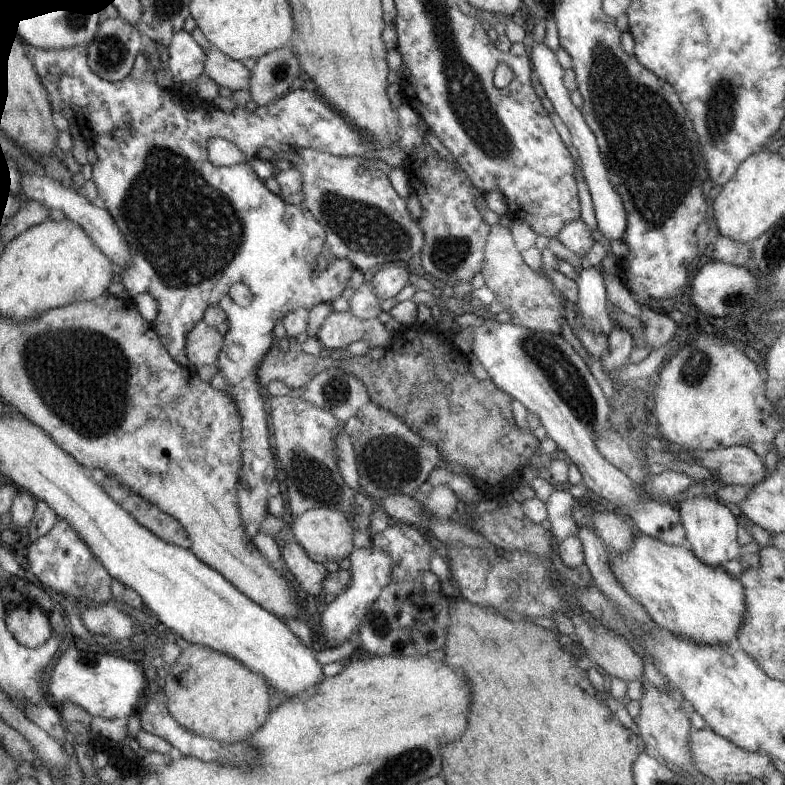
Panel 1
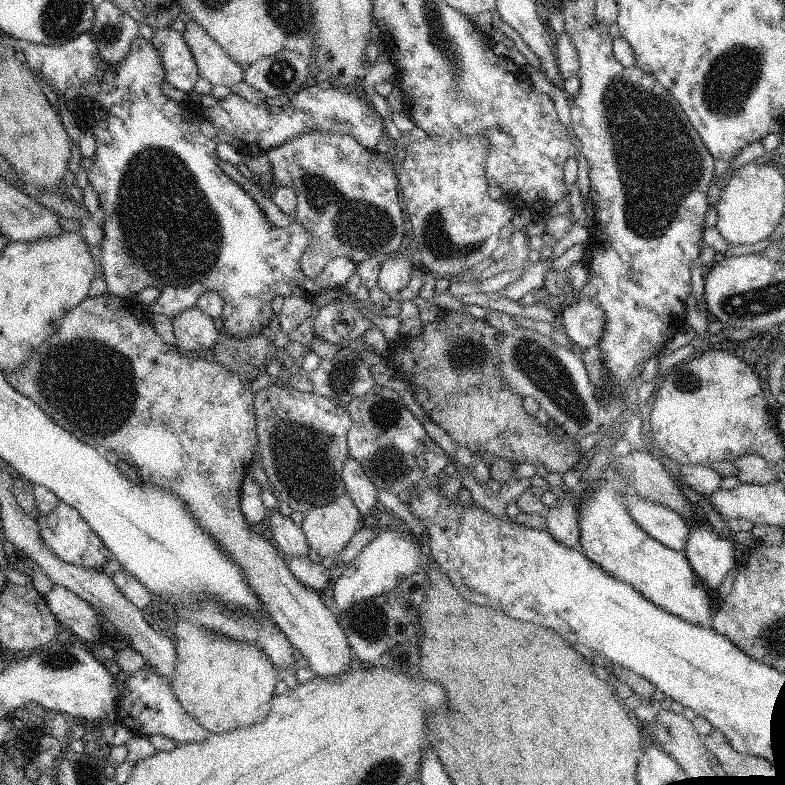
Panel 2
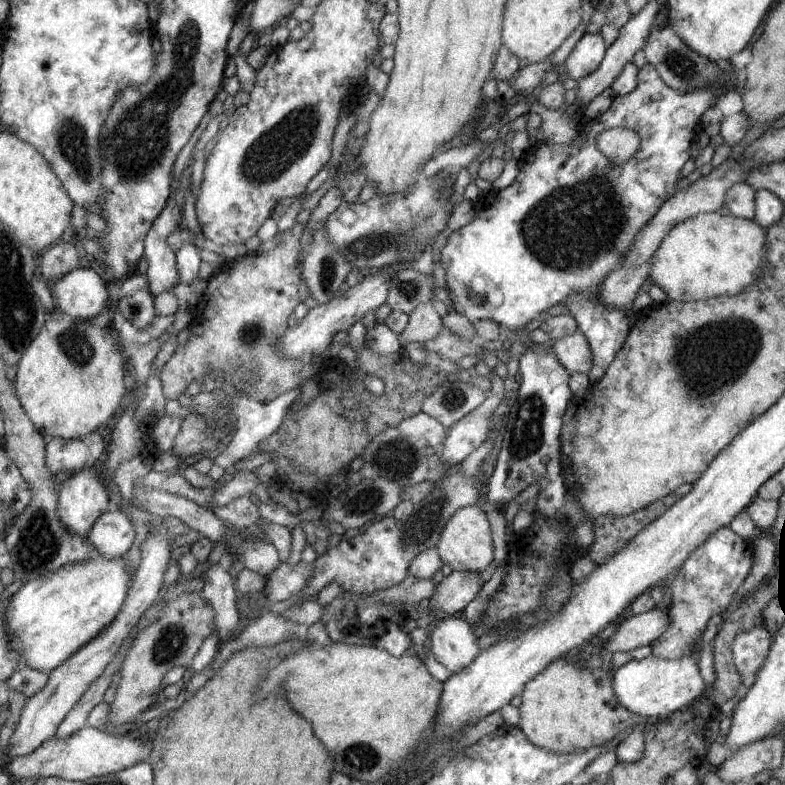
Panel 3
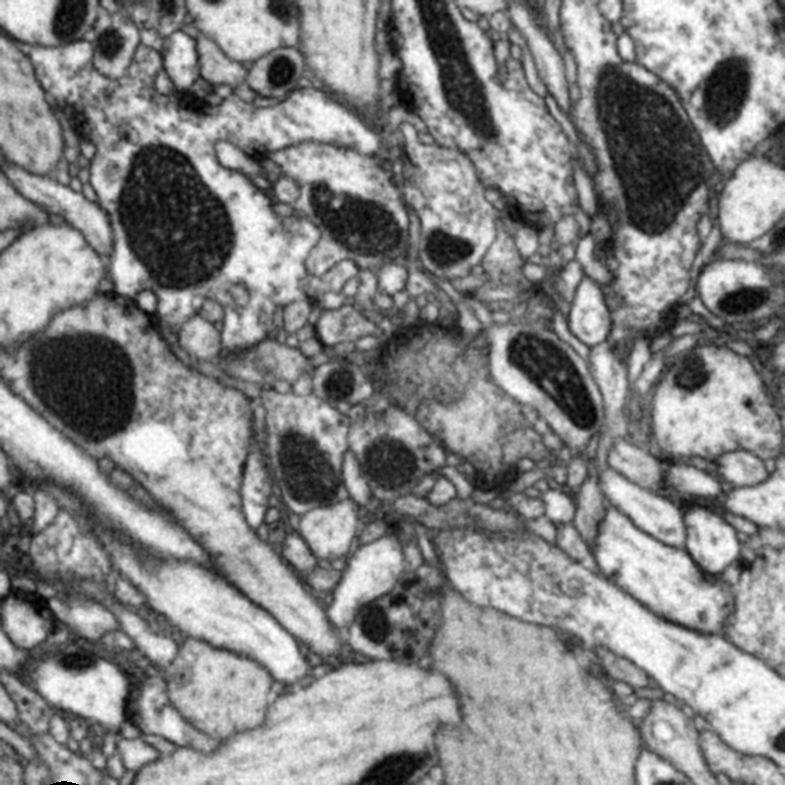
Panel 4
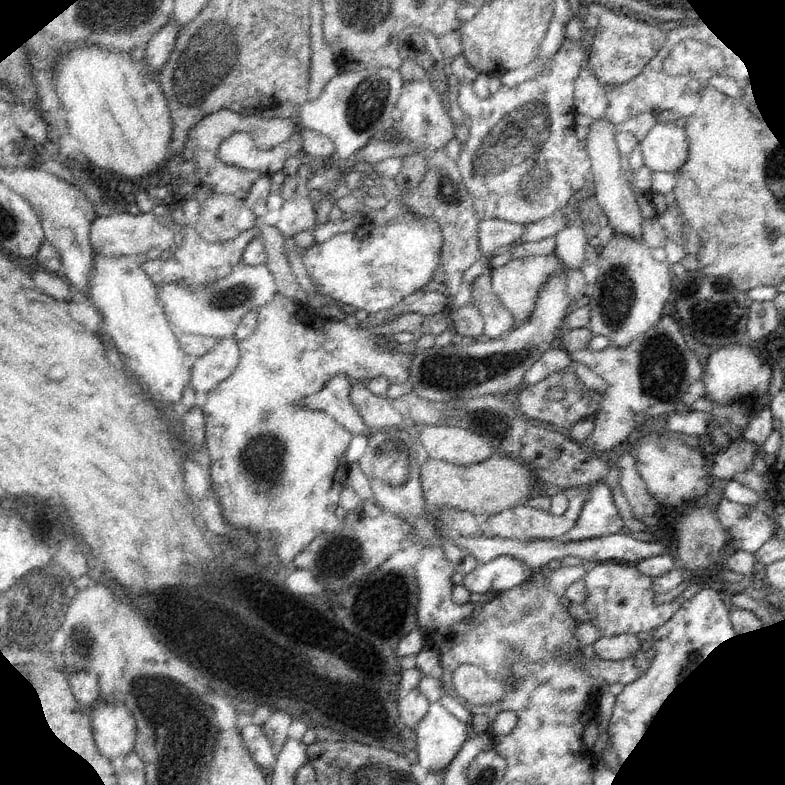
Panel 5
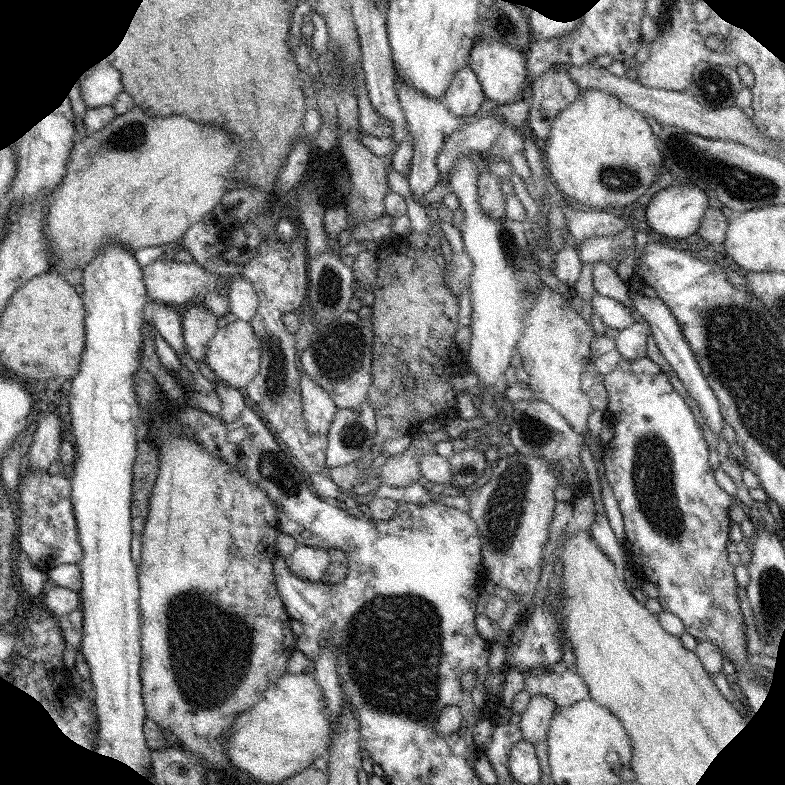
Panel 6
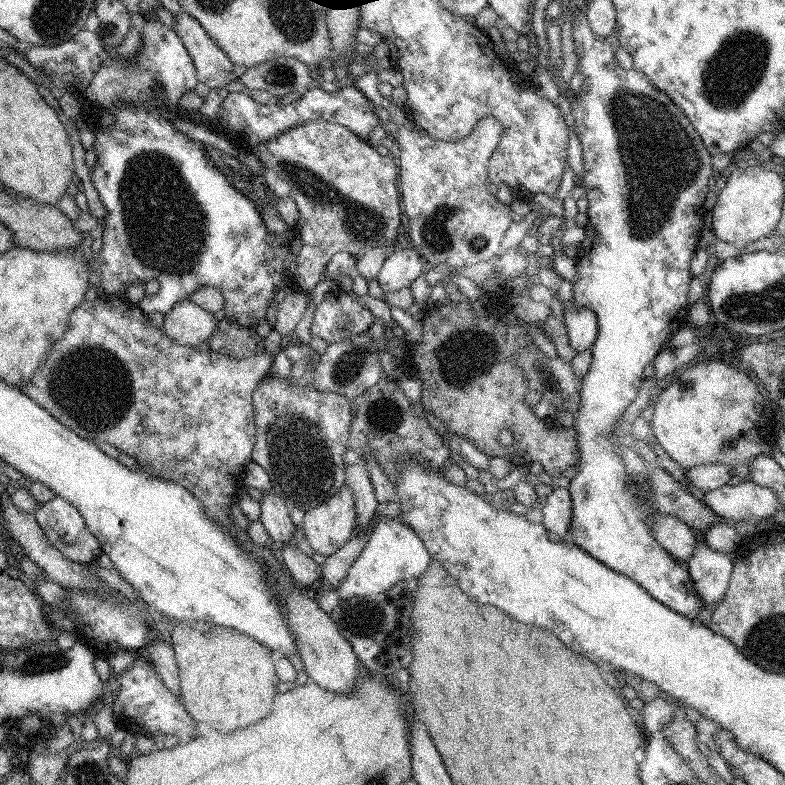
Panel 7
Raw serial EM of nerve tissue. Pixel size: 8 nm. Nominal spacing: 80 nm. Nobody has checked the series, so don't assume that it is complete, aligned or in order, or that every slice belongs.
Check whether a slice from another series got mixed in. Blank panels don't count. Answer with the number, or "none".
5

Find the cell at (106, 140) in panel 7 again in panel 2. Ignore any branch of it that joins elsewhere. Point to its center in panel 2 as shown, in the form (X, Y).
(172, 220)

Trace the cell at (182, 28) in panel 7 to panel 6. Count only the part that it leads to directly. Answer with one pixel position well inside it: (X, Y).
(533, 725)

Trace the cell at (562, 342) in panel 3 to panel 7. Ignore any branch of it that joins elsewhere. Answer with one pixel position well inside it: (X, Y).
(189, 326)

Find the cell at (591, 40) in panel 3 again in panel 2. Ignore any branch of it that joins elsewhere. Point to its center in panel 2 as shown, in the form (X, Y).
(170, 46)

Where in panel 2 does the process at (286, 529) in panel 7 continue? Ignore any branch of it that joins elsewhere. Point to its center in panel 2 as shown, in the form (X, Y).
(288, 539)

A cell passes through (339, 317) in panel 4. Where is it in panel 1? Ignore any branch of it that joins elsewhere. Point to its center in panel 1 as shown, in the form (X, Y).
(340, 329)

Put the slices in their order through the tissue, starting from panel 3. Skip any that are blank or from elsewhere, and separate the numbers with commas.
3, 6, 1, 4, 2, 7

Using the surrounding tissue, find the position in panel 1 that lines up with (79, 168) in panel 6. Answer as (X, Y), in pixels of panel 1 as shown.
(362, 777)

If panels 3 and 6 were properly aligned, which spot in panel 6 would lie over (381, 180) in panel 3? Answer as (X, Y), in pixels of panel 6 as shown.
(563, 520)

